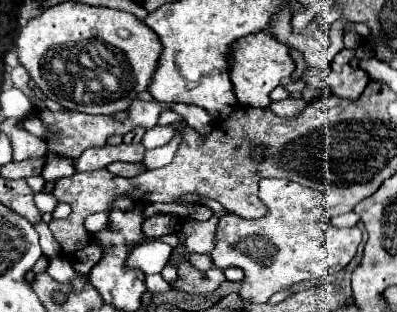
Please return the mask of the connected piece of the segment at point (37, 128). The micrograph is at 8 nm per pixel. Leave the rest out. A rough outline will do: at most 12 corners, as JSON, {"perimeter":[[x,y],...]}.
{"perimeter":[[38,116],[26,118],[24,127],[44,141],[45,128]]}

